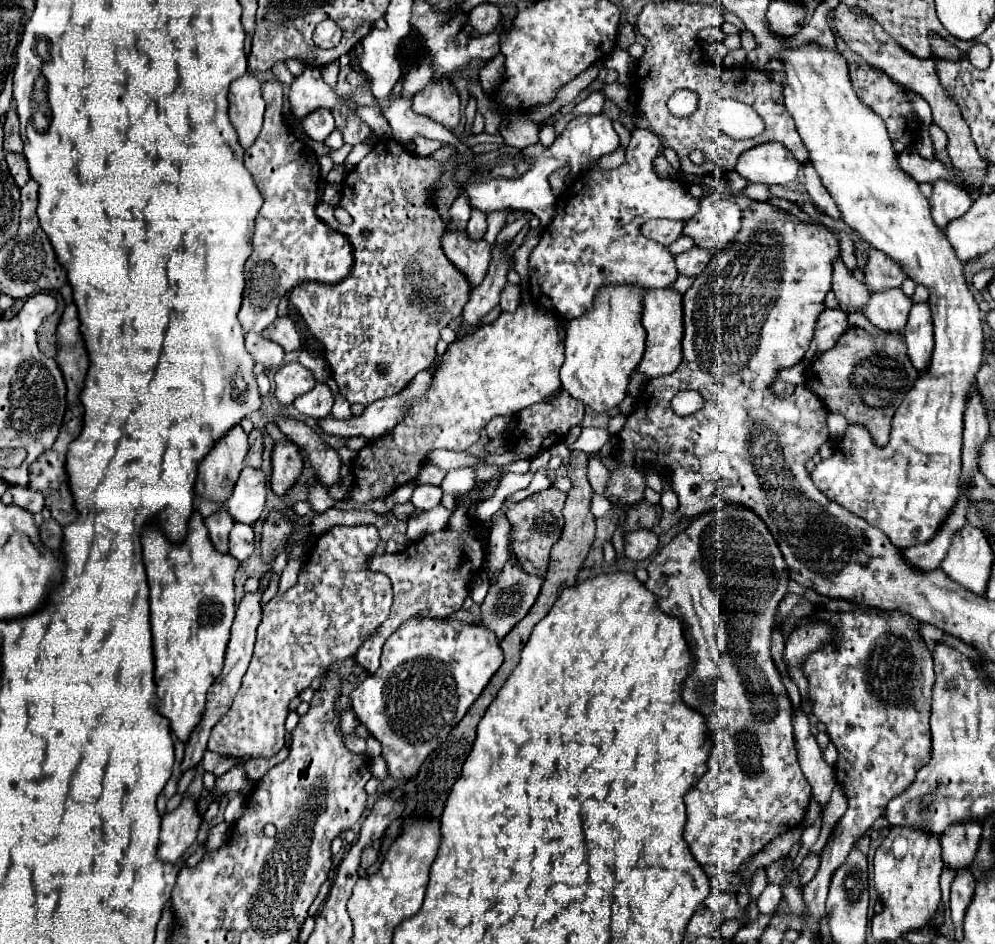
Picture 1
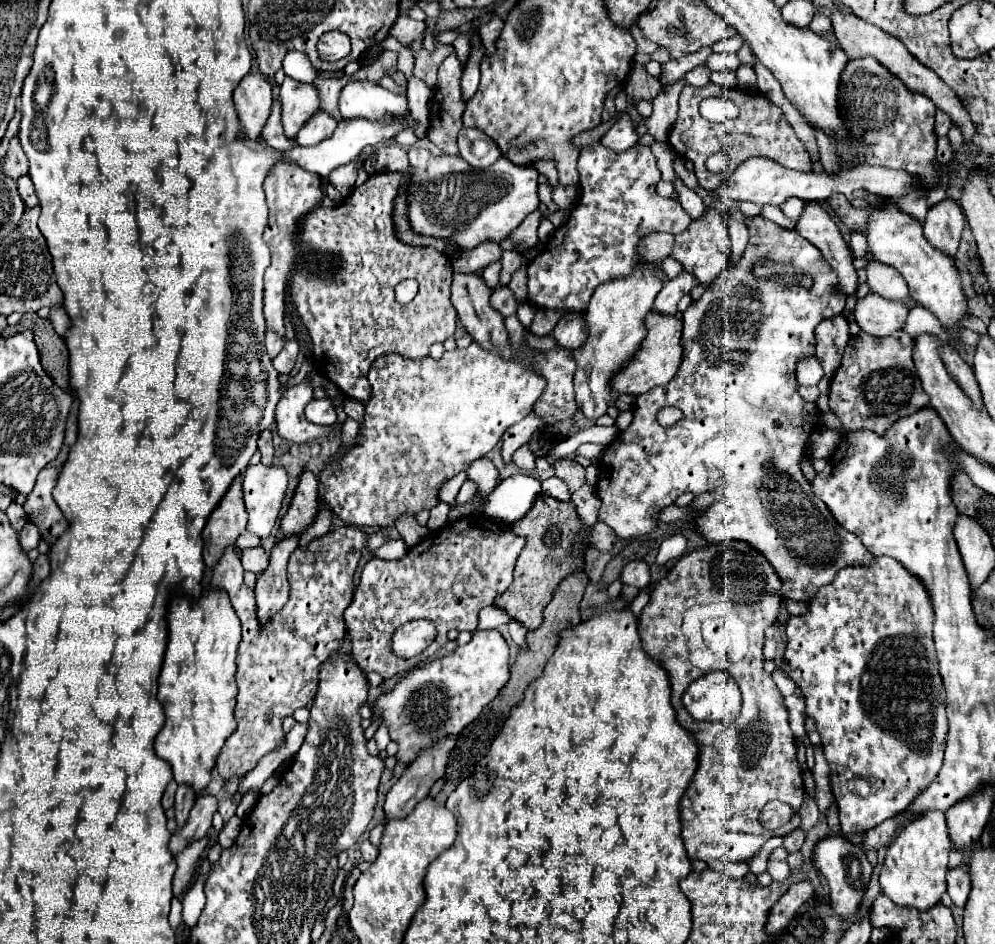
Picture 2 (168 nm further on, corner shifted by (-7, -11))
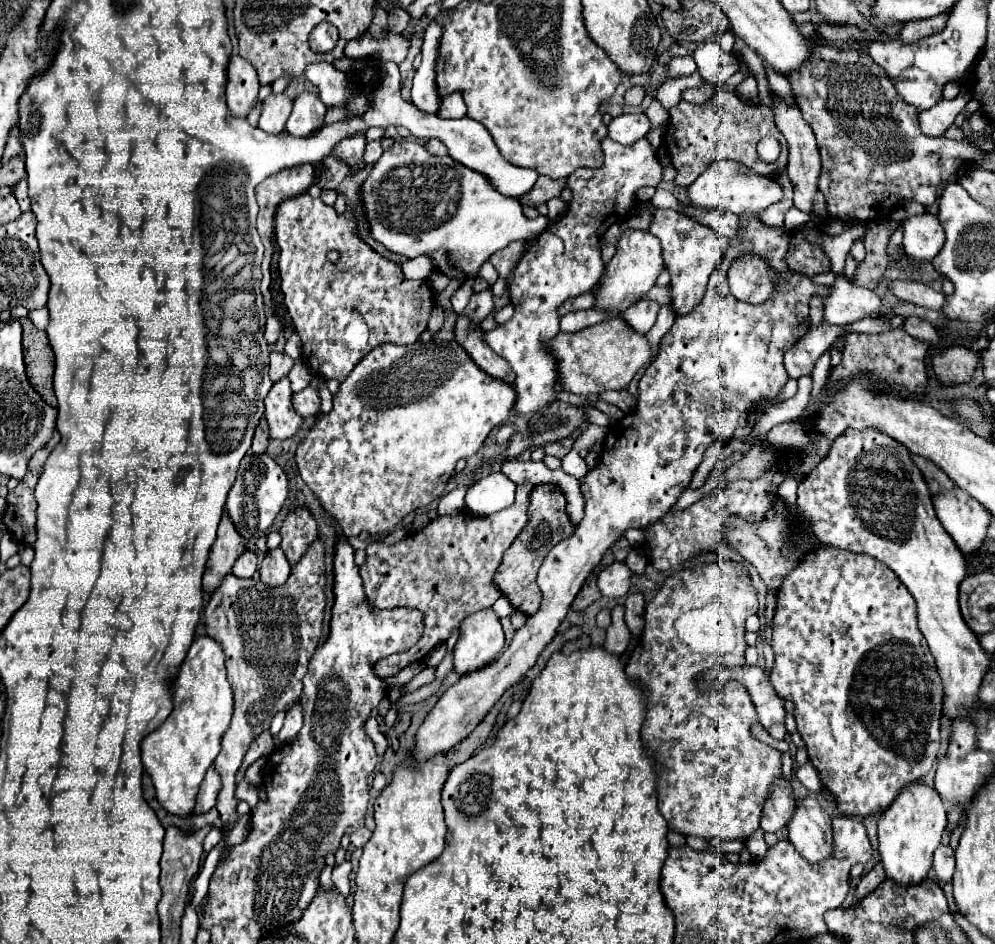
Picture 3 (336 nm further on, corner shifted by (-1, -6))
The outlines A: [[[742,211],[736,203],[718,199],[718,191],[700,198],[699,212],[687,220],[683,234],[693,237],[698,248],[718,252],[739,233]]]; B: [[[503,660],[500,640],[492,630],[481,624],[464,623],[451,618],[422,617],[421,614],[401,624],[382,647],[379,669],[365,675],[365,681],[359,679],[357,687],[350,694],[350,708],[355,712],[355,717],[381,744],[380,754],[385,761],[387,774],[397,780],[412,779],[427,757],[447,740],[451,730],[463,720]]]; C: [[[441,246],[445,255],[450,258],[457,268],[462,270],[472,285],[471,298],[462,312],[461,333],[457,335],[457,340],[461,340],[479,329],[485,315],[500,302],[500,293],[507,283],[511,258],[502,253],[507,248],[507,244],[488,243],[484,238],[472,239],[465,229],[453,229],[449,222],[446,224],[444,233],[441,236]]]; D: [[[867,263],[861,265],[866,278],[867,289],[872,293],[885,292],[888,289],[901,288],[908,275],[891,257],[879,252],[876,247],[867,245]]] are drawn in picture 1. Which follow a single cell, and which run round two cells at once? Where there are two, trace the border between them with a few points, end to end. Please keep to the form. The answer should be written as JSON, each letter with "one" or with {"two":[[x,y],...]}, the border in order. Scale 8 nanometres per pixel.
{"A":"one","B":"one","C":{"two":[[495,244],[492,248],[491,260],[484,277],[472,288]]},"D":"one"}

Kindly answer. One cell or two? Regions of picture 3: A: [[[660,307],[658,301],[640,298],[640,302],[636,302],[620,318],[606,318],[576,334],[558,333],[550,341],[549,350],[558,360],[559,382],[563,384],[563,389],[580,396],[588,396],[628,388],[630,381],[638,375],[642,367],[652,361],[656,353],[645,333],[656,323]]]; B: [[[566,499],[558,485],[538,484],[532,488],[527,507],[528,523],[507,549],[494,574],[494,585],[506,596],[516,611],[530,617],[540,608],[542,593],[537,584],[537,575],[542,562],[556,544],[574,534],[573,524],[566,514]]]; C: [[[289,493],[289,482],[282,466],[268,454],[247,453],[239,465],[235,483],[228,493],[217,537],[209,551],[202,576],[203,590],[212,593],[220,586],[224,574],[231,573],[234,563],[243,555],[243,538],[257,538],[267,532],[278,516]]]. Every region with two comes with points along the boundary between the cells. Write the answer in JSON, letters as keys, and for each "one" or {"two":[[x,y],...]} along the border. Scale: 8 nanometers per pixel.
{"A":{"two":[[623,316],[635,330],[644,334]]},"B":"one","C":{"two":[[226,511],[234,525],[242,538]]}}

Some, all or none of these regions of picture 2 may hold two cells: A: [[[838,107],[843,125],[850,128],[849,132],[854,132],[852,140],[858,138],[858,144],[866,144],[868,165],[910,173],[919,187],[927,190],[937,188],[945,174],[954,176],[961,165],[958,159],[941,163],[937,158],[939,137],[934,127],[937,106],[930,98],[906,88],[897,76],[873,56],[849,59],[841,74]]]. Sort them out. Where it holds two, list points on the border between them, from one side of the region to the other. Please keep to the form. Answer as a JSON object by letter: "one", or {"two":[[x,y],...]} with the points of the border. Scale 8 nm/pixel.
{"A":"one"}

